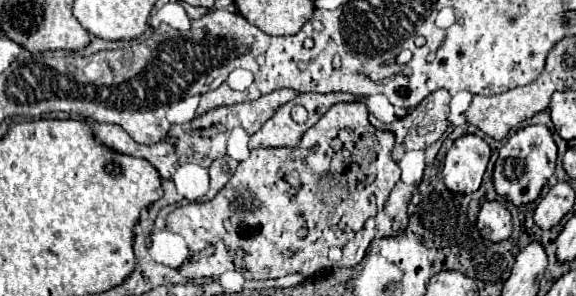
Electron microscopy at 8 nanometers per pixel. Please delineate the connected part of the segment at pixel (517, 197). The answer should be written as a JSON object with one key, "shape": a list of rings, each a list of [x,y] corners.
{"shape":[[[528,125],[516,131],[500,149],[494,167],[496,193],[506,197],[506,201],[514,205],[532,203],[540,195],[544,183],[552,177],[554,167],[556,167],[556,143],[552,139],[550,129],[546,125]]]}

